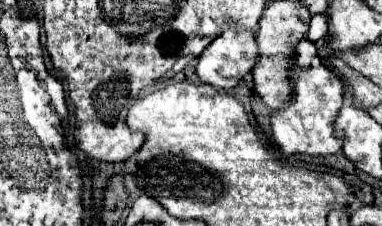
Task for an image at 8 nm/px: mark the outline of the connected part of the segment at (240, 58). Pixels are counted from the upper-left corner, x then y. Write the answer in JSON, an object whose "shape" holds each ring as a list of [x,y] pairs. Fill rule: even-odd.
{"shape":[[[229,27],[225,29],[221,35],[217,35],[207,49],[201,53],[199,63],[197,63],[197,77],[203,83],[215,85],[217,89],[233,89],[241,77],[245,73],[249,73],[257,63],[257,43],[255,43],[255,35],[249,29],[237,29],[237,27]]]}

